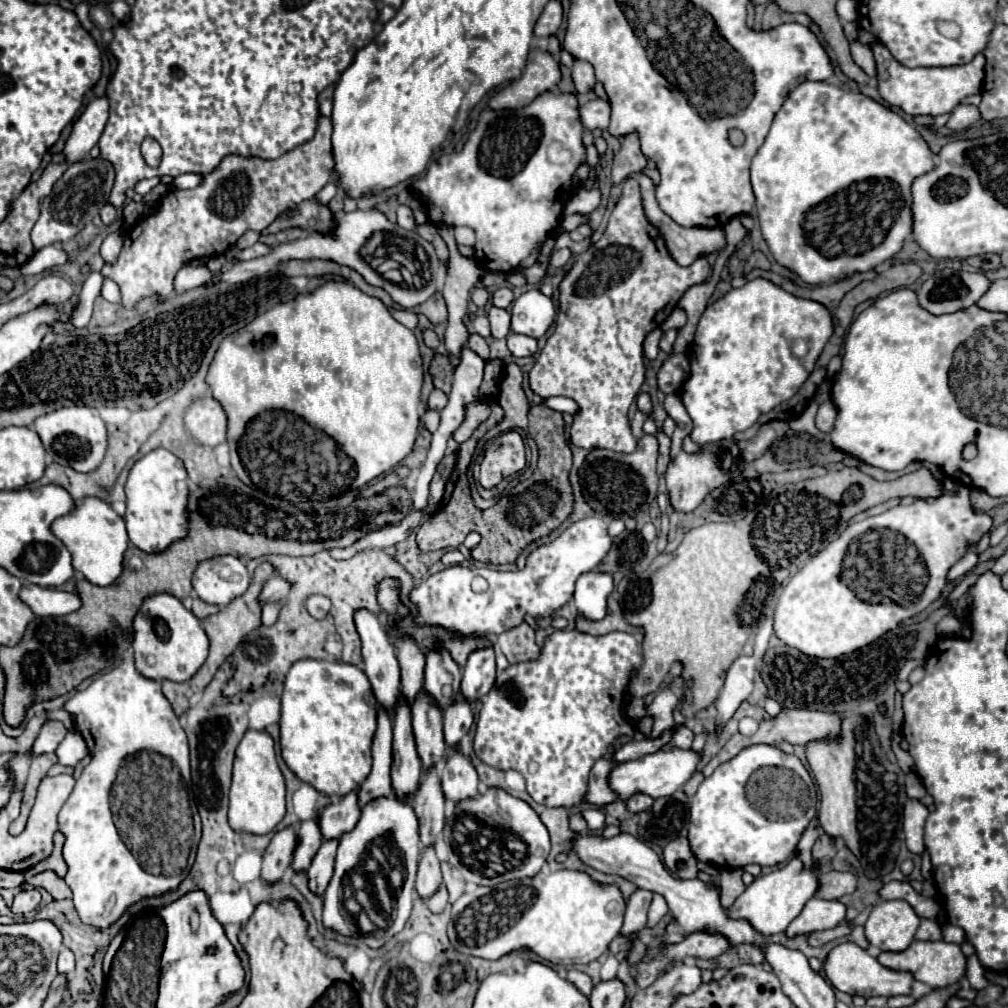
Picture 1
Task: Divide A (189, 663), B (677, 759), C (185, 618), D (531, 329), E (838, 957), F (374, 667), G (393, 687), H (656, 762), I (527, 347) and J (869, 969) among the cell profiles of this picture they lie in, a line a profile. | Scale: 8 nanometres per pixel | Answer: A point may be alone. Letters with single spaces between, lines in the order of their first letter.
A C
B H
D
E J
F G
I

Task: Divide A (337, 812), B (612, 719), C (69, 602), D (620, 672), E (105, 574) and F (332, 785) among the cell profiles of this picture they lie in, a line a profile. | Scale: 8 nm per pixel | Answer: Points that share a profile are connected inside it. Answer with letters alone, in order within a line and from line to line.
A
B D
C
E
F

